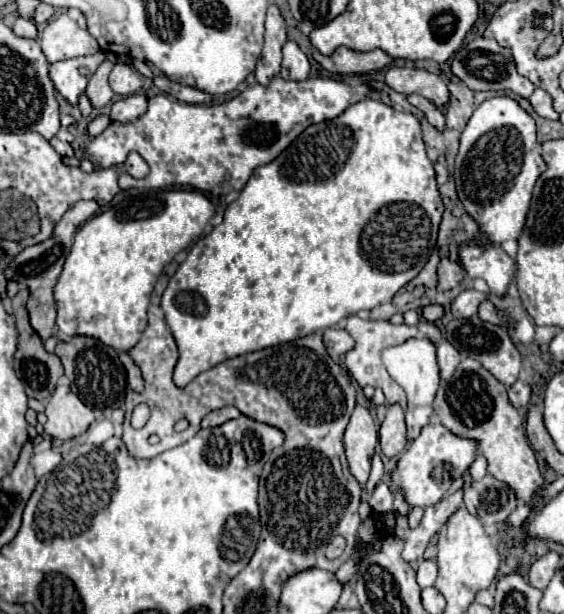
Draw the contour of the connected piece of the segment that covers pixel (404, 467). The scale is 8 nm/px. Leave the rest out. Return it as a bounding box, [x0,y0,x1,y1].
[389,422,477,508]

